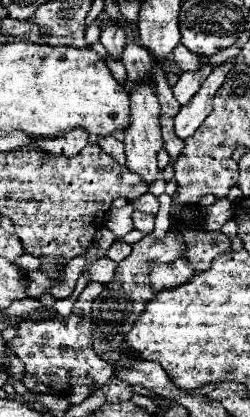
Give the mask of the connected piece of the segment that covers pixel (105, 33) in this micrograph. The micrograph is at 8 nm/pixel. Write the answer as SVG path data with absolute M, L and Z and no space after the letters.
M107 23L101 29L101 43L111 55L121 55L121 51L125 49L125 37L125 29L119 23Z

